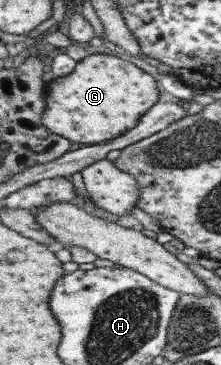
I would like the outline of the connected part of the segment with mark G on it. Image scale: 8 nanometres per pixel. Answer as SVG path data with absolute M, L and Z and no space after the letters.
M103 53L88 54L78 63L75 73L71 73L67 77L59 77L51 85L48 84L48 87L51 87L51 95L47 93L44 124L52 132L85 146L97 145L125 135L129 129L133 129L141 121L147 112L159 104L161 95L159 87L157 87L157 78L152 77L143 69L139 69L137 65L120 59L115 54Z

